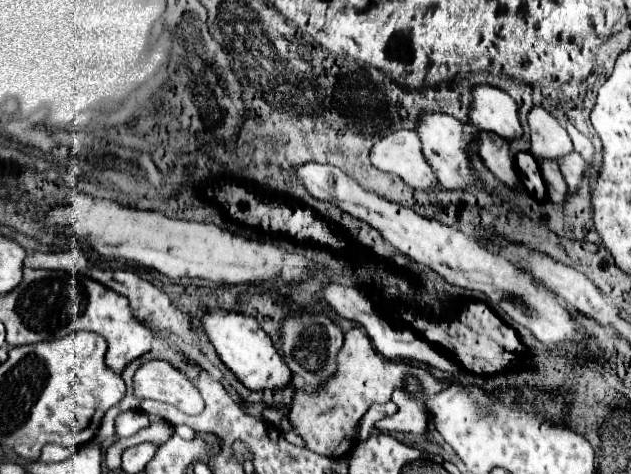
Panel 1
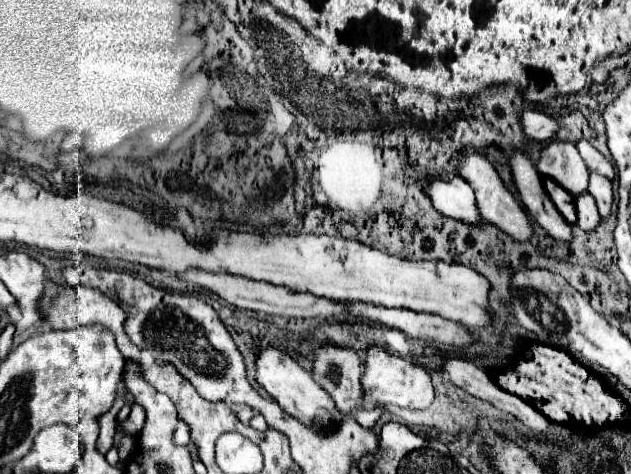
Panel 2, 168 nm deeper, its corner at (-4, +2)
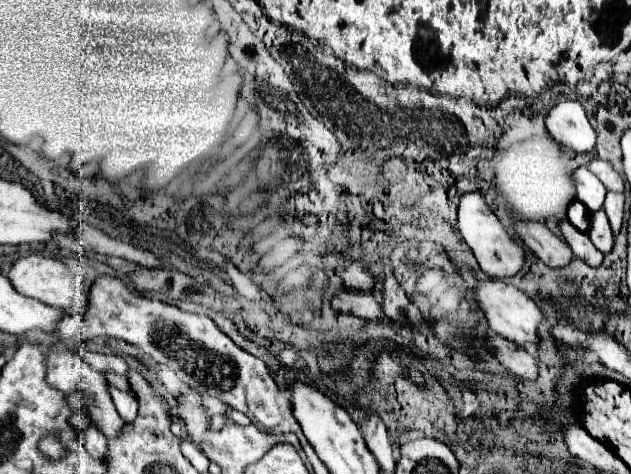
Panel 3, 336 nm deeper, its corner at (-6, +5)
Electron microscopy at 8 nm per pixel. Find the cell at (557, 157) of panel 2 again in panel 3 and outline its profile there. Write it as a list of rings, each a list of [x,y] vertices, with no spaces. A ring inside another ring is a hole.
[[[579,166],[573,172],[573,182],[575,182],[575,190],[577,190],[577,198],[591,210],[597,212],[603,208],[603,200],[605,200],[605,186],[589,172],[587,166]]]

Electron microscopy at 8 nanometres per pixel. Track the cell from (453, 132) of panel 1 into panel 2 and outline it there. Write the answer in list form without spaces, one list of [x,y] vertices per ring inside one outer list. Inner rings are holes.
[[[465,151],[465,155],[459,159],[457,171],[465,181],[471,183],[471,187],[475,191],[475,197],[477,197],[477,207],[481,209],[481,215],[485,217],[485,221],[499,227],[503,233],[507,233],[509,237],[513,237],[515,241],[521,241],[521,243],[527,243],[535,237],[535,229],[533,229],[533,223],[531,223],[529,215],[517,203],[517,199],[505,189],[505,185],[503,185],[501,177],[497,175],[495,167],[485,157],[481,157],[477,151]]]

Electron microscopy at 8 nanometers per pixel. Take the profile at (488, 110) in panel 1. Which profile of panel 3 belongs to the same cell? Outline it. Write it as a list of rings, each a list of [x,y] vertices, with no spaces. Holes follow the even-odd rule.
[[[559,102],[545,114],[545,128],[561,146],[575,152],[591,152],[595,148],[595,130],[579,102]]]

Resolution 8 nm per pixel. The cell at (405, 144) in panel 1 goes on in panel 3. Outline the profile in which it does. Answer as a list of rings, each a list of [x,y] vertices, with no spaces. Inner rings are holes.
[[[477,190],[463,192],[459,198],[459,204],[457,204],[457,214],[459,214],[459,232],[461,232],[463,240],[467,242],[467,246],[473,250],[481,270],[489,278],[503,280],[503,278],[515,276],[521,270],[525,250],[519,244],[515,244],[515,240],[507,234],[507,230],[501,226],[499,218],[487,206],[481,192],[477,192]]]

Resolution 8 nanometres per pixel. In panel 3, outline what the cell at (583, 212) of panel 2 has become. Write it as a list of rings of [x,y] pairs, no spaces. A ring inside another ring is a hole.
[[[599,210],[599,214],[593,214],[591,230],[587,234],[589,234],[589,238],[591,238],[591,242],[595,244],[597,250],[601,250],[603,254],[611,252],[611,248],[613,248],[613,232],[609,228],[609,220],[607,220],[603,210]]]

